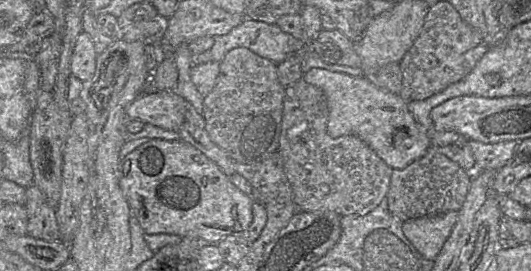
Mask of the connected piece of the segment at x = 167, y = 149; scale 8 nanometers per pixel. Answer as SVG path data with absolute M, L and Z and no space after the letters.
M150 139L118 163L119 186L133 216L146 234L175 234L218 243L229 235L246 235L255 200L231 181L220 167L182 140Z

